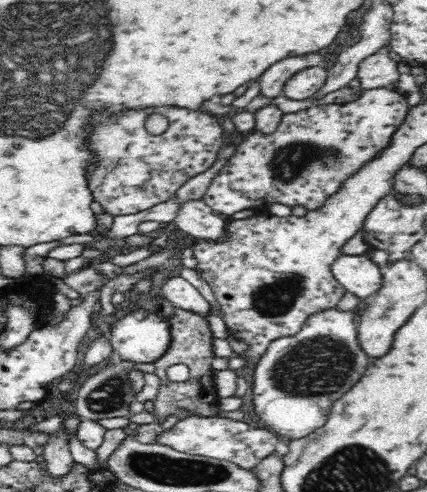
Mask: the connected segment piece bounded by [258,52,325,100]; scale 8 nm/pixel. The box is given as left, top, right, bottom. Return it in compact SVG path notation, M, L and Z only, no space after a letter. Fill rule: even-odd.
M322 53L306 54L306 56L296 56L296 58L286 58L280 60L278 64L270 66L260 78L259 84L262 96L267 100L274 100L277 96L283 94L285 82L294 74L315 66L322 66L325 58Z

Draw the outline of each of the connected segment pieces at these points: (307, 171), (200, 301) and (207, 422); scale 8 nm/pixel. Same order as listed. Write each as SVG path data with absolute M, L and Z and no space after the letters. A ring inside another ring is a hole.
M387 87L372 88L362 91L346 104L320 104L294 114L284 114L272 134L264 134L255 128L248 134L236 132L231 136L231 144L236 144L236 151L213 178L202 201L224 216L272 204L286 204L290 208L303 206L308 212L318 210L328 200L327 196L335 193L349 176L372 160L390 142L390 137L398 130L411 107L406 100L409 93L397 93Z
M180 275L168 279L161 287L163 296L173 302L176 309L189 310L201 314L204 318L210 314L210 302Z
M192 415L179 420L170 430L157 436L159 445L166 445L178 452L200 455L220 460L229 460L244 470L253 470L262 458L276 452L280 436L269 428L252 427L246 422L226 417L205 417Z

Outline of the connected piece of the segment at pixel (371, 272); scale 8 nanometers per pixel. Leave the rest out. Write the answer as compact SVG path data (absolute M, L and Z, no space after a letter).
M342 255L331 267L336 280L358 298L368 298L382 288L382 272L368 255Z

